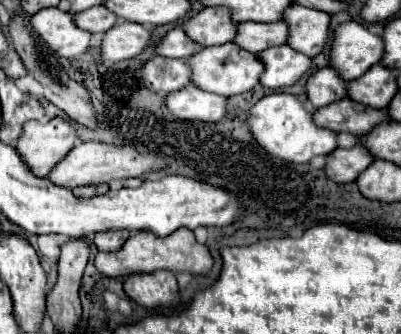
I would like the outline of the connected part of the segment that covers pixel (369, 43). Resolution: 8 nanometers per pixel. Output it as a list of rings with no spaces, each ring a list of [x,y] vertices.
[[[344,22],[334,30],[330,68],[334,68],[342,80],[354,80],[378,64],[382,54],[384,44],[380,36],[368,32],[358,22]]]

